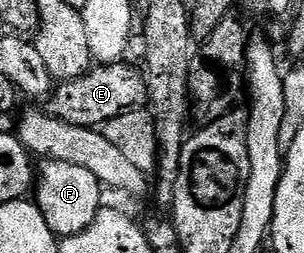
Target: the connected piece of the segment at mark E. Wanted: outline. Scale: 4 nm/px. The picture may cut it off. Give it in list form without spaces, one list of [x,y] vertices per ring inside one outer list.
[[[121,60],[96,64],[82,76],[69,82],[60,82],[46,99],[47,113],[66,124],[100,128],[105,122],[114,120],[114,116],[125,114],[133,108],[147,107],[149,99],[145,75],[140,70],[139,74],[126,63],[127,61]]]

